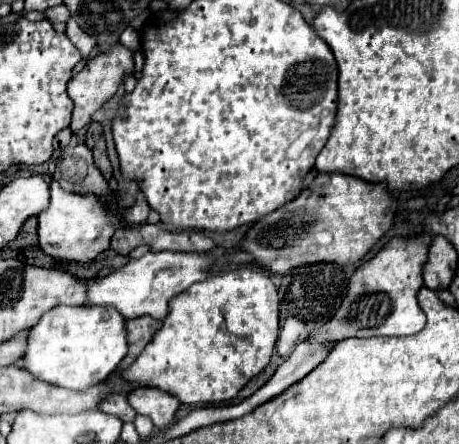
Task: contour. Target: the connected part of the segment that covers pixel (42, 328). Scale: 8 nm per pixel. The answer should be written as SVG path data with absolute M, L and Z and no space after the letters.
M55 306L53 310L45 312L31 328L27 354L23 356L23 366L31 370L37 378L43 378L55 386L63 386L69 390L85 390L95 386L99 380L107 380L111 372L119 366L119 362L127 354L127 330L125 318L111 306Z

